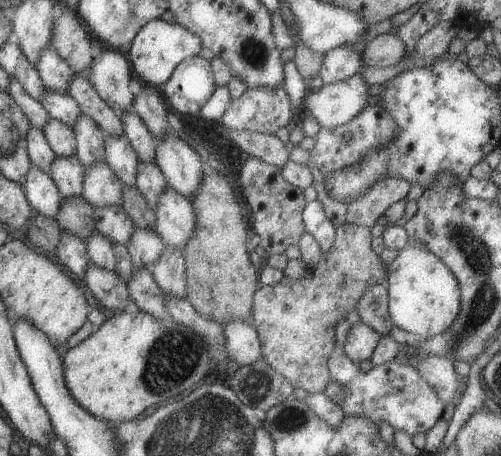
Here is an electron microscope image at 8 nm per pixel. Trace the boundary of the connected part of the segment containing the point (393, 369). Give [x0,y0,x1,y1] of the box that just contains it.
[327,344,445,437]

